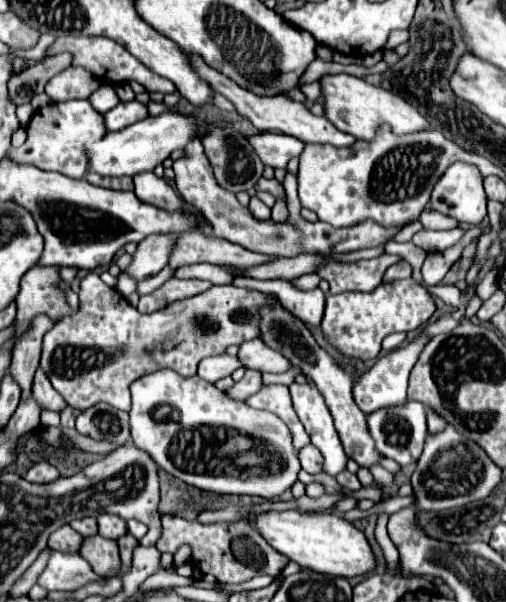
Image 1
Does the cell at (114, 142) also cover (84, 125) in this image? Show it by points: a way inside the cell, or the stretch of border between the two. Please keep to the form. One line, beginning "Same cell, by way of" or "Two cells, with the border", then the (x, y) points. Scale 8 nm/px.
Two cells, with the border (86, 174), (88, 167), (87, 158), (85, 155), (86, 144), (90, 144), (90, 142), (100, 141), (105, 136), (106, 132)

